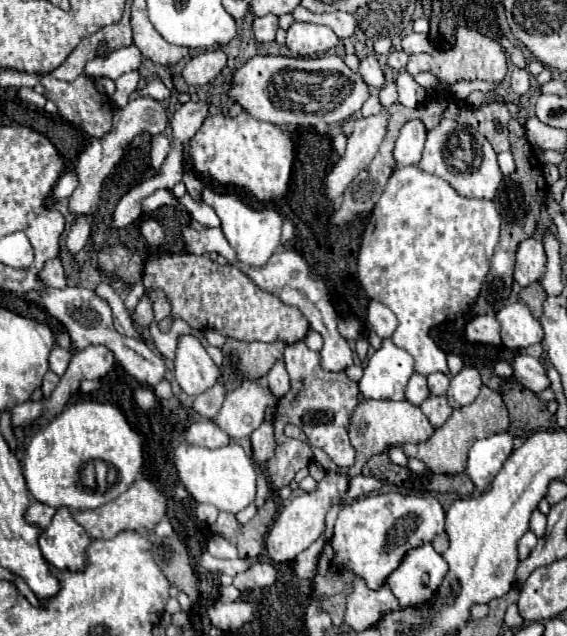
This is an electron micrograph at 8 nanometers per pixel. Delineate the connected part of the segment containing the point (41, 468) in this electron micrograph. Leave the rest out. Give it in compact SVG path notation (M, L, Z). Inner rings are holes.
M82 401L66 407L56 419L38 429L32 439L26 441L22 457L22 475L30 495L54 509L96 509L126 491L126 487L130 487L130 483L141 475L140 469L143 469L142 437L128 425L118 407L96 401ZM94 459L110 463L118 473L116 483L108 487L106 493L86 491L78 483L80 469Z

